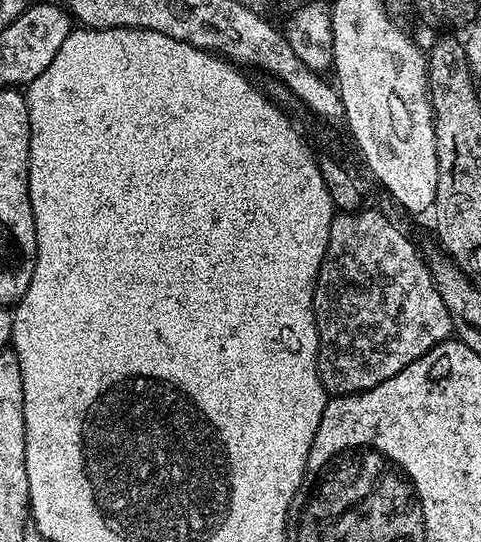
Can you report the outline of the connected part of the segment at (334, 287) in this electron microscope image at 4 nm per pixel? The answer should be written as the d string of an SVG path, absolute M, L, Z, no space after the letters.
M362 208L356 212L341 212L334 217L327 240L325 259L321 265L321 271L317 273L317 286L313 289L313 315L317 317L317 371L325 393L329 396L361 394L365 390L383 384L383 380L391 380L391 376L403 372L407 364L419 360L419 356L423 356L440 342L446 341L454 333L453 317L447 312L447 304L443 304L443 296L439 296L435 288L433 273L429 270L423 254L421 258L420 252L413 247L412 240L395 223L388 222L379 211L368 210L368 208Z

